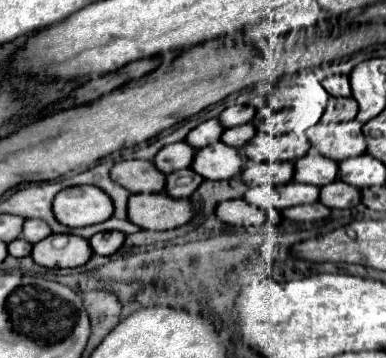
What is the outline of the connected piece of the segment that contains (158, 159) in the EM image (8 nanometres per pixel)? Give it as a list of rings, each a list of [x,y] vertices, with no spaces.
[[[174,142],[164,146],[156,156],[154,156],[154,166],[162,172],[162,174],[170,174],[182,168],[190,168],[194,160],[194,148],[188,146],[186,142]]]

